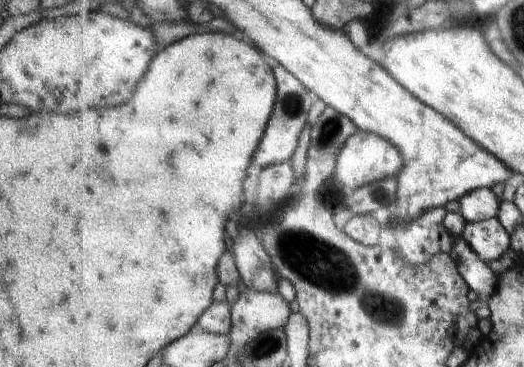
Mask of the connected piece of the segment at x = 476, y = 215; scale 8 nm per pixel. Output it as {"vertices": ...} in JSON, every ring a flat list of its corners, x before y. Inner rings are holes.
{"vertices":[[491,187,482,188,460,199,460,213,467,223,496,219,496,217,500,217,502,203,505,201,504,196,498,197]]}

